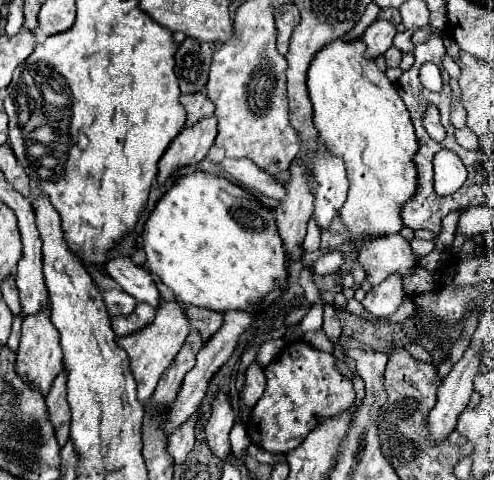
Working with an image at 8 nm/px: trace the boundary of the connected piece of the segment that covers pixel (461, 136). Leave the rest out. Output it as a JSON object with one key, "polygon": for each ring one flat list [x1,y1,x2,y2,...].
{"polygon":[[460,128,460,130,456,130,456,132,454,132,454,138,456,138,456,142,458,142,462,148,466,148,466,150,478,150,478,136,472,134,470,128]]}

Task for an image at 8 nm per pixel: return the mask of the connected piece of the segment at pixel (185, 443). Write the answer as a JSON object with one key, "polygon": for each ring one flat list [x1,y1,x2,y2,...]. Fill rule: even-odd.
{"polygon":[[200,410,194,412,194,416,190,416,190,420,186,420,186,424,182,424,182,428,168,434,168,452,172,454,176,464,182,464,194,446,194,426,196,426,198,414,200,414]]}

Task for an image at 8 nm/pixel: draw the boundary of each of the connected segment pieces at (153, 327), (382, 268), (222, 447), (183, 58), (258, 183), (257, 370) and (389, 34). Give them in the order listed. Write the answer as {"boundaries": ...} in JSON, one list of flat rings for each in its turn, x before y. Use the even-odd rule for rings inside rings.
{"boundaries":[[[162,300,162,304,156,308,156,318,152,324,148,324,148,328,144,328,142,332,134,332,134,336,118,338,118,346,122,346,122,350,126,350,130,358,130,372,136,380,140,402,146,402,154,394,162,372,170,366,174,356,180,352,186,336,190,334,190,320,186,318,182,308,184,306,180,302]],[[400,234,364,240,360,244,358,262,364,268,366,282,370,286,376,286,390,274,410,276,420,266,410,242,406,242]],[[220,392,212,404,212,416,206,424,206,442,214,456,226,460,230,456,230,440,228,434,234,426,234,408,224,392]],[[186,38,176,52,176,76,180,80,180,92,204,92,208,70,214,54,214,44]],[[224,158,218,162,222,168,222,174,230,180,234,180,236,184,240,184,242,188,248,190,256,190,264,196,270,196,274,200,282,200,286,194,284,184,276,182,272,174,264,172,262,168,256,168,256,164,252,164,252,160,230,160]],[[254,362,248,370,246,370,246,384,244,384,244,392,242,392,242,402,248,408,254,408,254,404,260,400,262,392,264,392,264,370]],[[386,20,372,22,360,40,366,44,366,60,376,60,384,56,386,50,392,46,392,38,396,36,396,28]]]}

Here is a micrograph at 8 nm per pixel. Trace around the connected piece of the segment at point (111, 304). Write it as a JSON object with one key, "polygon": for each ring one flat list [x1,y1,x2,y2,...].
{"polygon":[[106,290,104,292,104,304,108,308,110,318,114,316,130,316,130,312,136,306,136,300,120,290]]}

